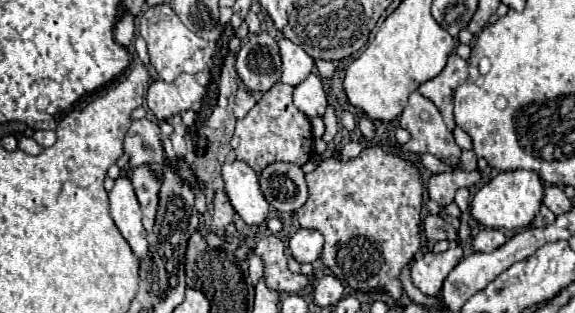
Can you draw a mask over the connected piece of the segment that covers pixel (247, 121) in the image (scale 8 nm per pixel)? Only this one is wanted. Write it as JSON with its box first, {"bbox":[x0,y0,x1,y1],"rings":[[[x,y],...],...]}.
{"bbox":[230,81,314,173],"rings":[[[278,81],[270,91],[262,95],[262,99],[248,111],[248,115],[236,123],[230,145],[238,161],[246,161],[256,173],[262,173],[264,167],[276,161],[304,165],[312,157],[312,141],[314,137],[310,119],[294,107],[292,87]]]}

